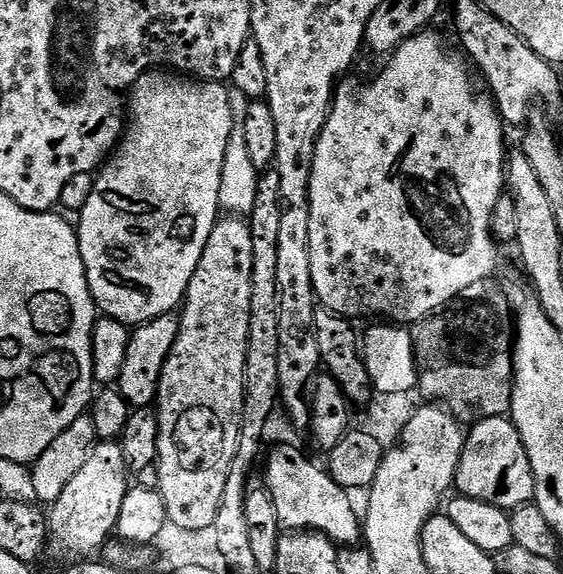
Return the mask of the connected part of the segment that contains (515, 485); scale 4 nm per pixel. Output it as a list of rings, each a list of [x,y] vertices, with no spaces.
[[[498,416],[482,420],[466,433],[463,442],[463,452],[459,455],[459,466],[455,469],[455,483],[458,495],[468,496],[486,504],[503,508],[508,514],[516,508],[532,503],[535,498],[535,475],[527,457],[525,446],[521,442],[521,434],[515,429],[515,424],[507,416]]]

